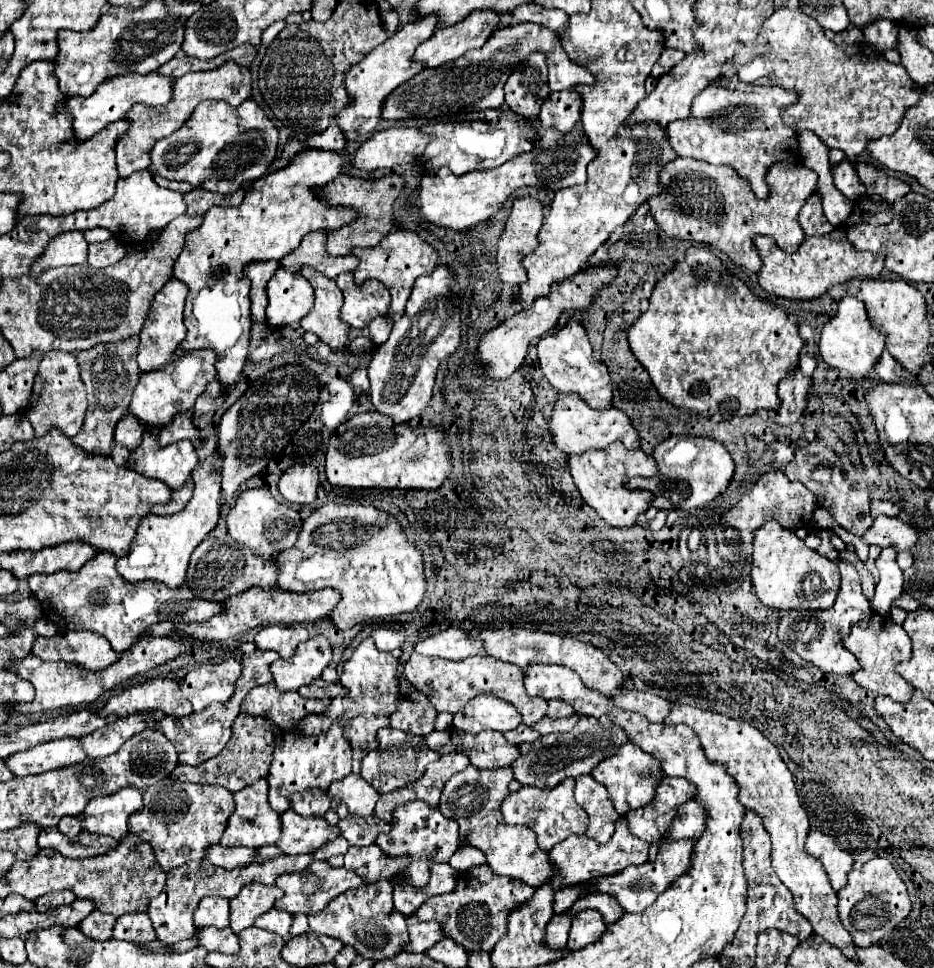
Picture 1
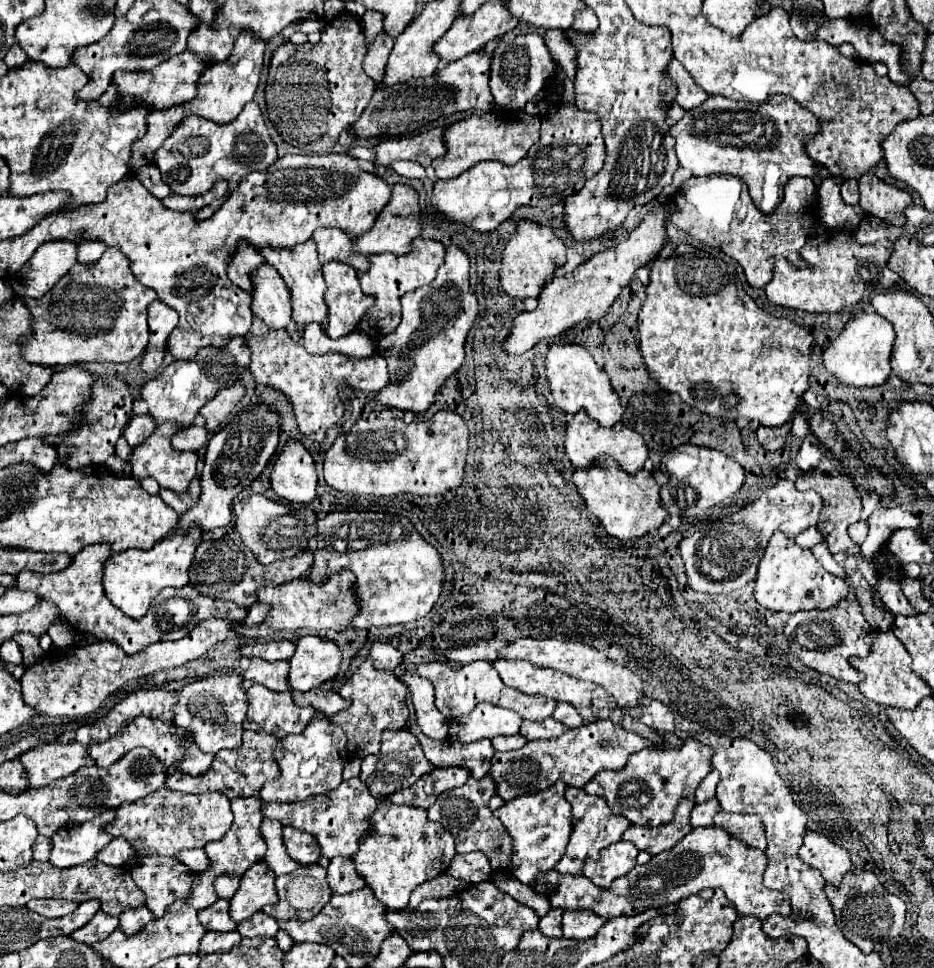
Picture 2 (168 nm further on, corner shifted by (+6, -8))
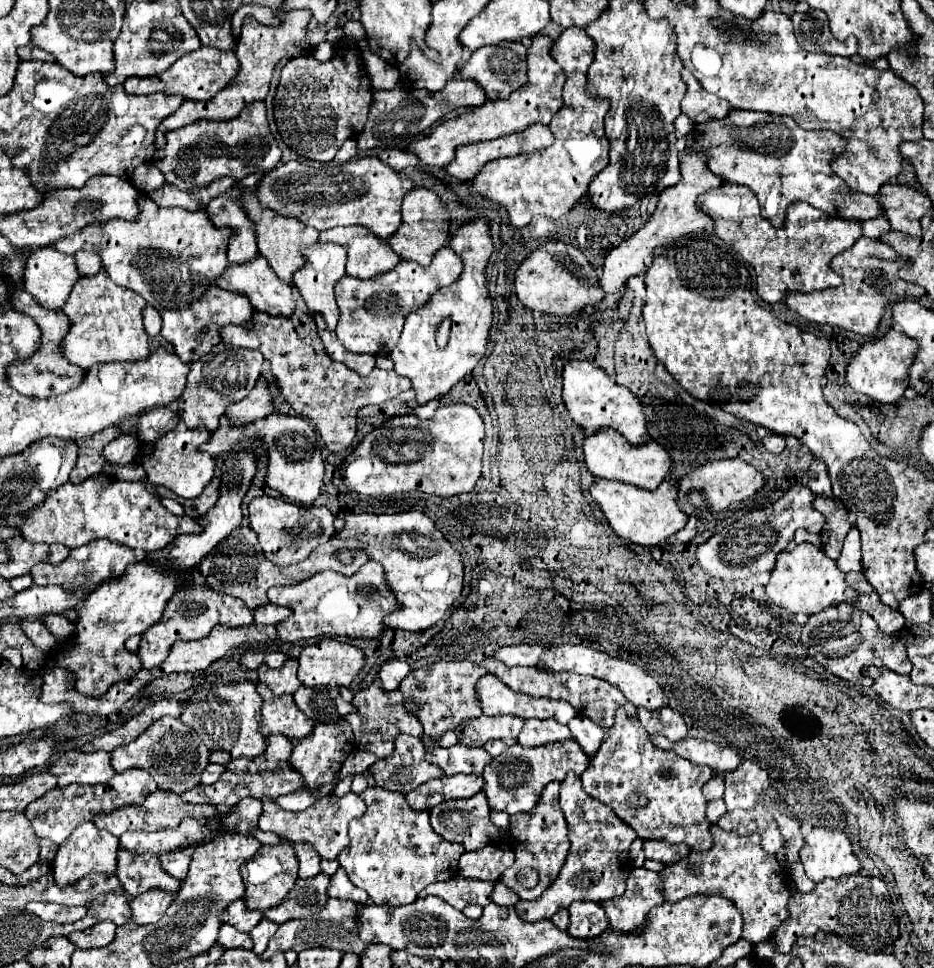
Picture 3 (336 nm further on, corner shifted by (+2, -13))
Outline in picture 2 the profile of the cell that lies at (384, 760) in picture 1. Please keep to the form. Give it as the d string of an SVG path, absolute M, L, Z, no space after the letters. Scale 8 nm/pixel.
M391 730L391 732L383 732L379 754L369 754L363 758L359 778L367 784L369 792L377 800L383 800L393 792L413 786L423 774L429 774L433 768L435 766L429 766L429 760L423 756L423 750L417 742L415 734L409 734L405 730L397 730L397 732Z

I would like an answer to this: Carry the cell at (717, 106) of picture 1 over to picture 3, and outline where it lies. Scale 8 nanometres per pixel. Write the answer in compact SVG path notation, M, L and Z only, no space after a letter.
M733 109L725 119L711 119L709 123L697 125L691 137L709 137L701 141L689 141L687 147L693 149L705 149L709 155L709 169L723 177L729 183L741 183L749 187L761 205L761 217L771 221L773 225L781 225L785 221L785 209L795 203L795 201L805 201L833 217L841 219L875 219L883 215L883 209L879 205L877 197L853 193L849 187L845 187L843 179L835 175L831 169L831 161L845 151L847 139L841 137L835 131L805 131L801 129L791 117L783 115L769 115L769 113L757 113L757 111L743 111L743 109Z

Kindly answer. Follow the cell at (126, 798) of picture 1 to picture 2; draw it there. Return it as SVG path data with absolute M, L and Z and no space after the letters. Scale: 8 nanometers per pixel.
M107 810L87 822L63 826L53 834L53 850L49 862L59 868L71 868L95 858L95 854L107 846L113 838L105 832L105 826L115 820L115 810Z

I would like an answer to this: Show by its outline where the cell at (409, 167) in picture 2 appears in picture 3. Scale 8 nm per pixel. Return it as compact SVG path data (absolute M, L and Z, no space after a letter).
M382 149L378 153L378 158L397 172L402 171L409 166L418 166L420 163L415 154L400 149Z

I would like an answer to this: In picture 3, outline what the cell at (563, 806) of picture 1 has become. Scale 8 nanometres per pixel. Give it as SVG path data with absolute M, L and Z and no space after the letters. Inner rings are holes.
M549 783L541 795L541 803L531 811L531 813L521 813L521 815L513 815L511 817L511 847L517 855L515 863L501 875L501 883L505 887L509 887L513 893L517 893L519 899L523 901L533 901L539 899L541 893L557 879L567 853L569 853L569 837L567 837L567 823L563 817L563 811L559 807L559 783ZM523 867L533 867L539 871L541 879L537 883L537 887L533 889L523 889L517 883L517 871Z

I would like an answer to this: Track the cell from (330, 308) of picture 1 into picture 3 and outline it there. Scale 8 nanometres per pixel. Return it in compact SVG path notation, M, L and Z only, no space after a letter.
M247 187L247 189L241 189L241 207L243 211L247 213L247 217L253 221L255 225L255 235L257 235L257 249L259 249L259 255L263 255L271 269L281 277L285 279L287 283L293 281L293 273L301 267L303 259L301 259L301 247L307 247L307 245L313 245L317 239L319 239L319 231L313 229L313 227L307 227L303 225L299 219L295 217L283 217L279 215L277 211L261 205L261 201L255 197L255 187Z

